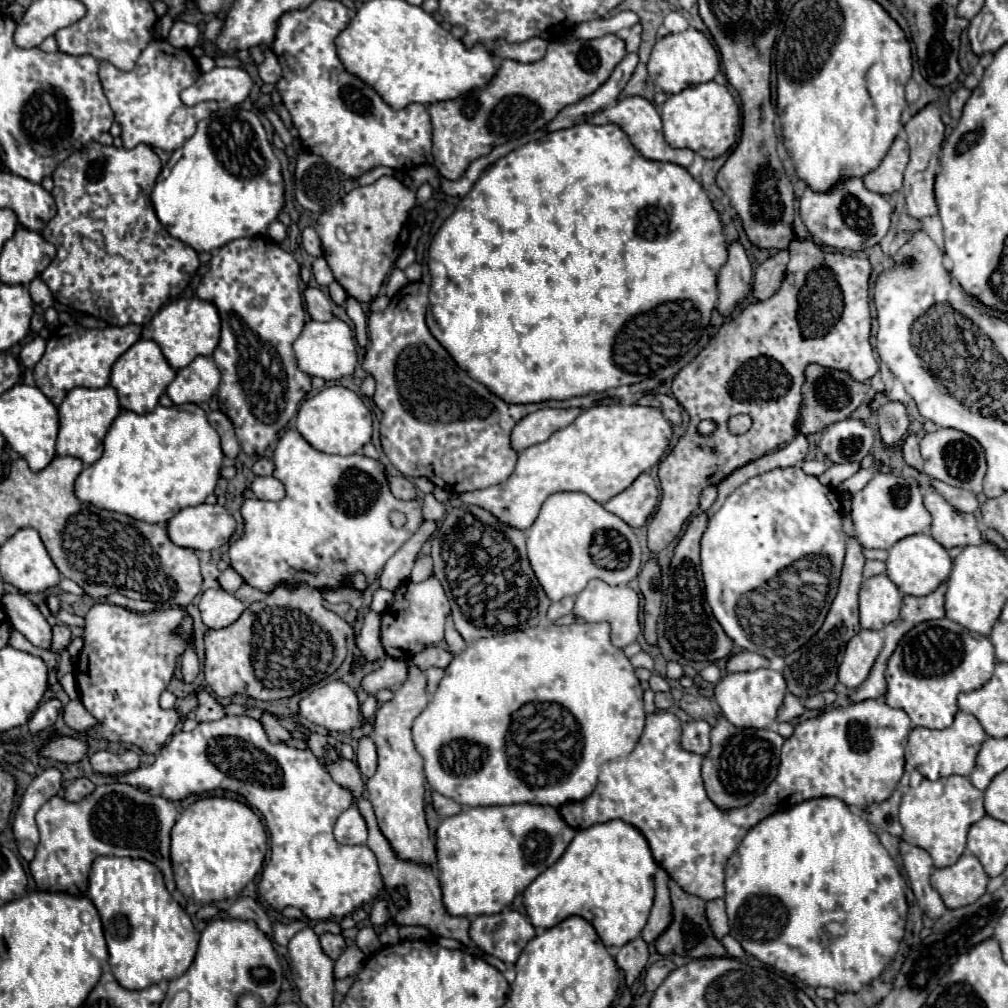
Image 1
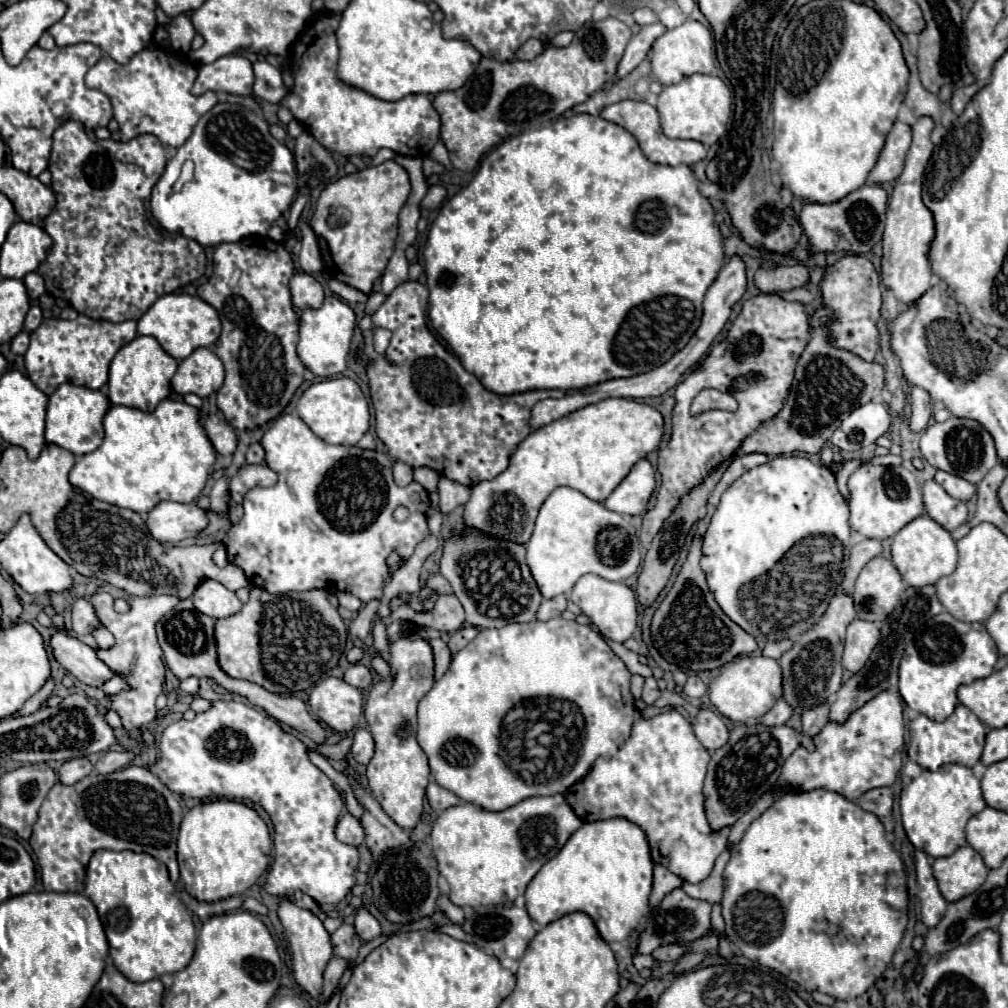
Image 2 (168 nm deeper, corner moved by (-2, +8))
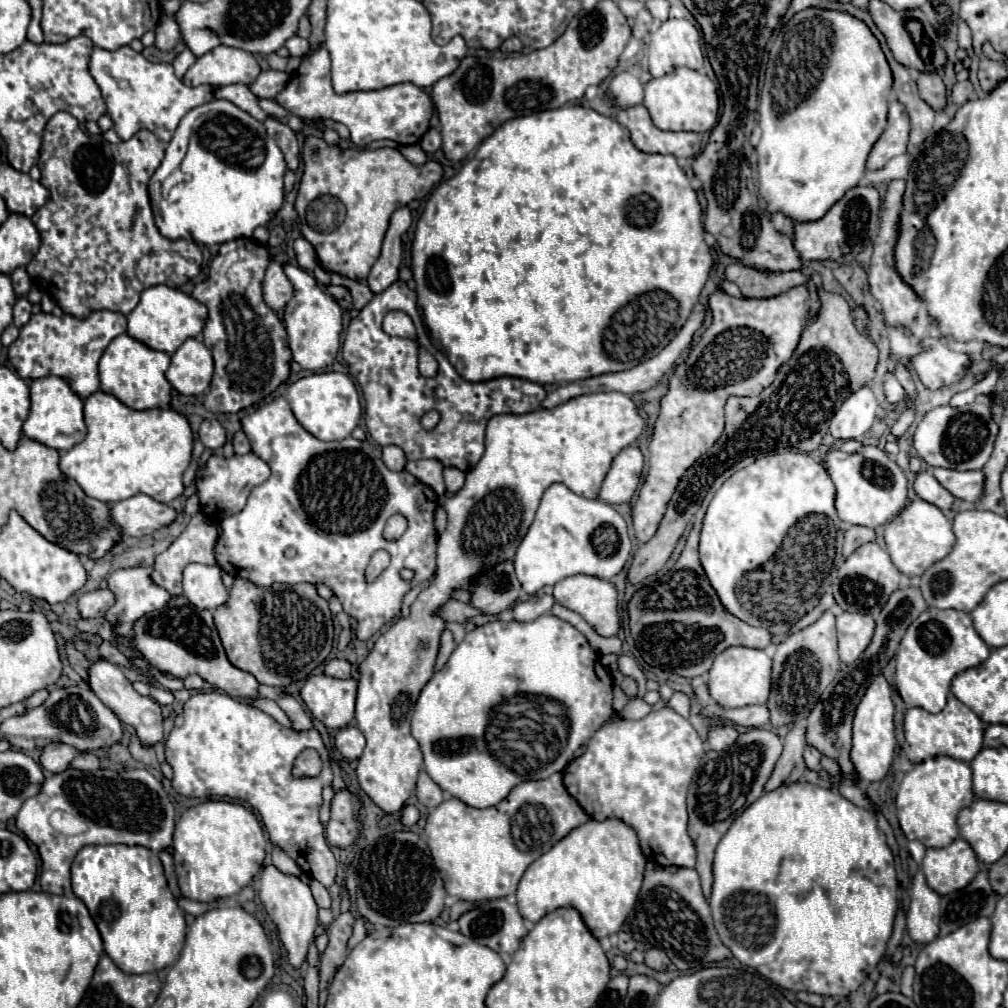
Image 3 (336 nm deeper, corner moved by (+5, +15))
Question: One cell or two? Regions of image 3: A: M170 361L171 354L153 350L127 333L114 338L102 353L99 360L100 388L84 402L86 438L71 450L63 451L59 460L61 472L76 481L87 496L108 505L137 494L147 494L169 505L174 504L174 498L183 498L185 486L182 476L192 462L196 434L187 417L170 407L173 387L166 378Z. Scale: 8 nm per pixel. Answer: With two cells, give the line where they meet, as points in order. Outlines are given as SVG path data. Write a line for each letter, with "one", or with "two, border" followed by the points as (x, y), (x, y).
A: two, border (99, 389), (115, 395), (133, 409), (141, 410), (156, 406), (162, 408), (169, 407)

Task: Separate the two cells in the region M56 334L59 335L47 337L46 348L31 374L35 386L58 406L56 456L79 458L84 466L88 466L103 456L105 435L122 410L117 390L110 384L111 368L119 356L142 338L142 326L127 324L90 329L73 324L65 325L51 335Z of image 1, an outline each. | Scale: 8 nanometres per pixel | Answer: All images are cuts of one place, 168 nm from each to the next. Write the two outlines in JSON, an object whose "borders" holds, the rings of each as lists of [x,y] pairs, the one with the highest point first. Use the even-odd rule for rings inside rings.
{"borders":[[[[80,324],[63,326],[57,333],[47,337],[46,348],[42,357],[31,370],[35,386],[45,394],[53,405],[61,405],[71,389],[86,387],[99,389],[110,384],[111,368],[119,356],[124,355],[137,340],[142,338],[142,326],[127,324],[122,326],[107,326],[104,329],[90,329]]],[[[111,384],[99,389],[86,389],[86,387],[71,389],[61,405],[58,405],[59,434],[56,456],[79,458],[84,466],[98,461],[100,456],[103,456],[105,435],[121,410],[117,390]]]]}

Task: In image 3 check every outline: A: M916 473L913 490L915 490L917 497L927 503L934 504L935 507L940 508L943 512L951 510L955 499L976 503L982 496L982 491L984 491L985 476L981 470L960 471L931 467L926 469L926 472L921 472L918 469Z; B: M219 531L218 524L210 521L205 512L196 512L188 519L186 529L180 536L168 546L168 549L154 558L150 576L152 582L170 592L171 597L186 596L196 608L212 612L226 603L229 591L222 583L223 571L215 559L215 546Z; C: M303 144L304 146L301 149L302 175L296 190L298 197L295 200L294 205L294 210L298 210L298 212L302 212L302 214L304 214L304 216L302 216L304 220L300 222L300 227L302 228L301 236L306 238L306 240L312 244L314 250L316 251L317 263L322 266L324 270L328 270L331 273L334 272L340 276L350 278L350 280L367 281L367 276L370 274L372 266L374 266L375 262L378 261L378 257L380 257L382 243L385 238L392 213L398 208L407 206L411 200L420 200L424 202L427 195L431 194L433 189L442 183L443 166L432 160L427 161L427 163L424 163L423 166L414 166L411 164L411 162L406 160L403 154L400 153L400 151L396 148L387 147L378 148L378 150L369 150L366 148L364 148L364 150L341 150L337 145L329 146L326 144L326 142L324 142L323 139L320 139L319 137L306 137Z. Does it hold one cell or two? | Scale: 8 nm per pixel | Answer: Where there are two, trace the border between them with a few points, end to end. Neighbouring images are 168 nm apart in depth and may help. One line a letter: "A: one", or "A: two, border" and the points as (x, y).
A: two, border (929, 468), (933, 477), (954, 499)
B: two, border (215, 563), (190, 563), (182, 573), (183, 594)
C: one

